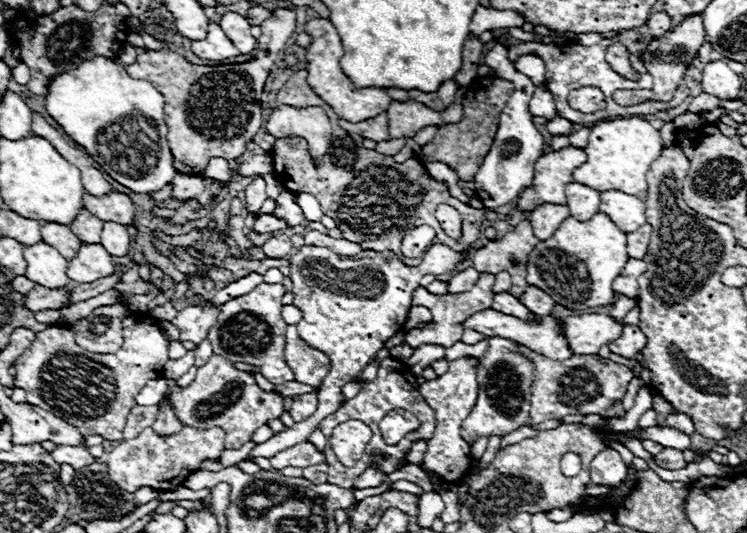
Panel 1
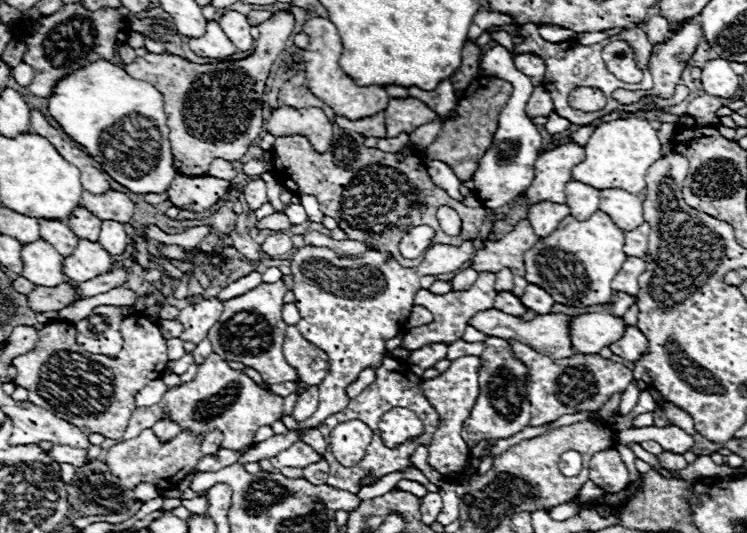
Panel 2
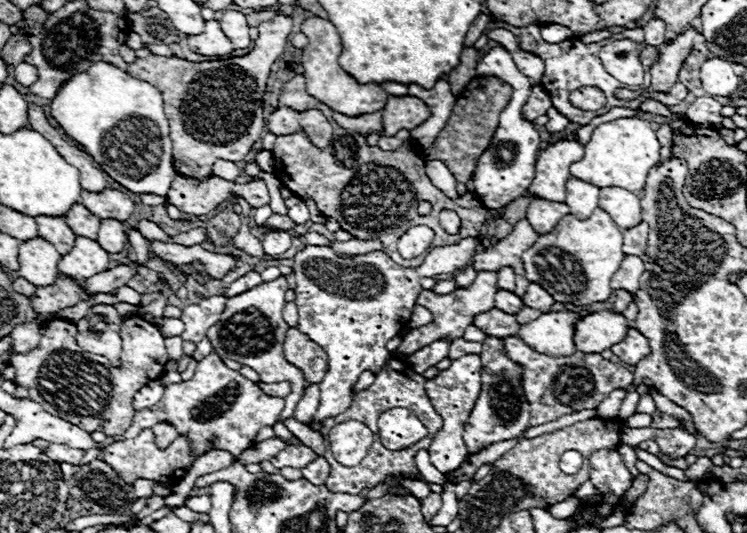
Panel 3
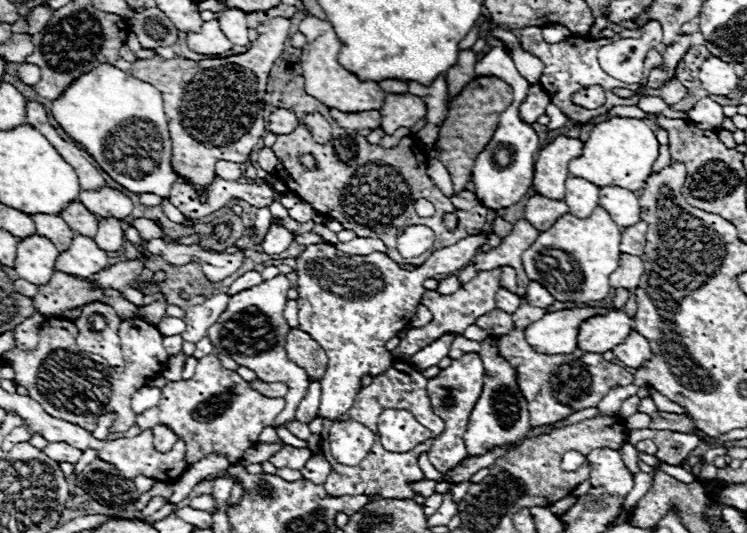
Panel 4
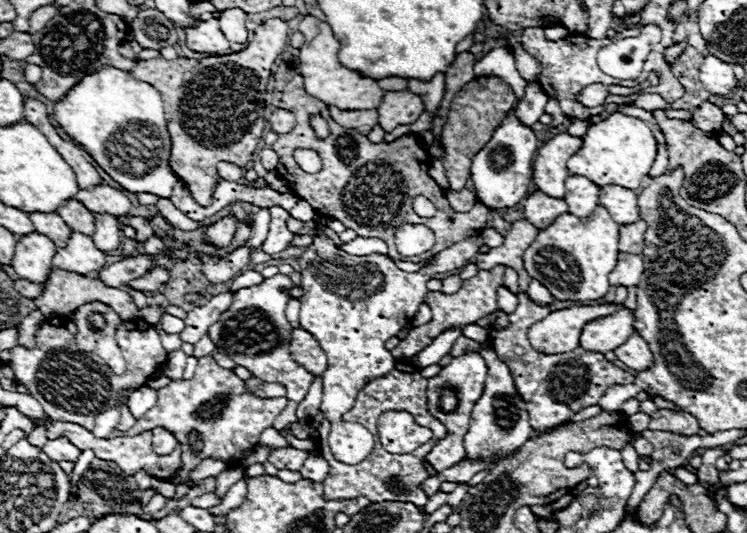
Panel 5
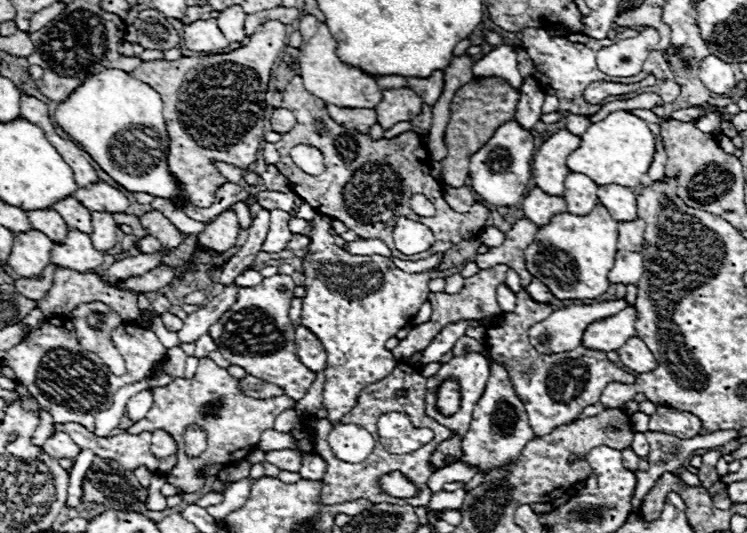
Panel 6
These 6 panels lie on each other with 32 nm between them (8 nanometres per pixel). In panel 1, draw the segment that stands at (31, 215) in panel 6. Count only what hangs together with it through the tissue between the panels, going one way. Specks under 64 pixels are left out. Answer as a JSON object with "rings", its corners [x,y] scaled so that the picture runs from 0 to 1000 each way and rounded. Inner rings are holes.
{"rings":[[[54,417],[54,428],[56,428],[56,450],[70,458],[86,484],[102,480],[102,465],[107,450],[91,424],[78,417]]]}

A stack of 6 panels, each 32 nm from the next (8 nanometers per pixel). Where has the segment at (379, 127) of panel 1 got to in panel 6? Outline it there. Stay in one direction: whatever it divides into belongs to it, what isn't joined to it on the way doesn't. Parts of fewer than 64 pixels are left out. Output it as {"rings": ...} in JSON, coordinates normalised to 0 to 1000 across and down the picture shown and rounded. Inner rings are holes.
{"rings":[[[436,195],[439,218],[461,240],[477,240],[479,248],[493,248],[498,233],[503,233],[501,203],[452,203],[447,195]]]}

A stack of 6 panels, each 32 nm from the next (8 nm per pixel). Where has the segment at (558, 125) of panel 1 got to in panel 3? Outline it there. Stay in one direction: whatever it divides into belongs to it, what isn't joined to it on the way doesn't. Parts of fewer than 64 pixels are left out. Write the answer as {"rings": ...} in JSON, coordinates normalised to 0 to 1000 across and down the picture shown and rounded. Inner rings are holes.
{"rings":[[[742,199],[734,203],[734,221],[736,221],[736,229],[731,233],[734,248],[750,248],[750,244],[755,244],[760,236],[760,225]]]}

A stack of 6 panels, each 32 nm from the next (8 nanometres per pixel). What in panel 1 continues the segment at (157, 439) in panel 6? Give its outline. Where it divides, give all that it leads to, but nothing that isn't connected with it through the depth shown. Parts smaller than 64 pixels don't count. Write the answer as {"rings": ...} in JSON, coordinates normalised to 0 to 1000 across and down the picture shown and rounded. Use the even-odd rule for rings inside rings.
{"rings":[[[217,762],[217,769],[214,769],[214,777],[212,777],[212,784],[209,784],[209,792],[206,792],[203,803],[206,803],[214,818],[230,818],[230,814],[241,811],[244,795],[236,788],[233,773],[230,773],[225,762]]]}

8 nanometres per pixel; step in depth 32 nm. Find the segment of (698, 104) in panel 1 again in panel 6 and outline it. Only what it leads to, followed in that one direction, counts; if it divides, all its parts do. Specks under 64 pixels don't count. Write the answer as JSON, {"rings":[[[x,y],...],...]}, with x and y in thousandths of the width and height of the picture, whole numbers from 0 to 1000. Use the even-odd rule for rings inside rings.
{"rings":[[[948,214],[940,225],[932,229],[932,240],[945,248],[945,251],[959,251],[964,244],[964,218],[961,214]]]}

